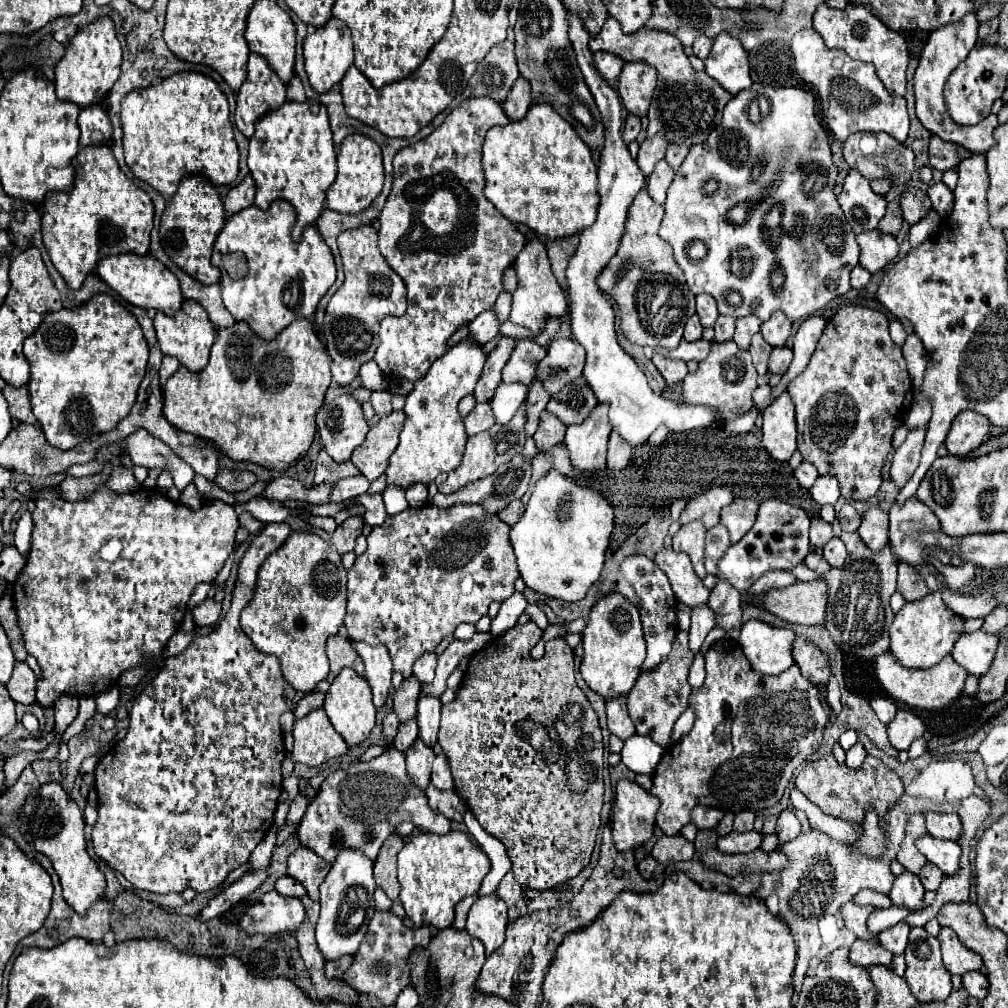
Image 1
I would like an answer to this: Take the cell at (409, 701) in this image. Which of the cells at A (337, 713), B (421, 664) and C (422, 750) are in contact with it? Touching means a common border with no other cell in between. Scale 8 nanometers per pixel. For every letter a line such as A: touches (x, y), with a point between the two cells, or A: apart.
A: apart
B: touches (417, 678)
C: apart

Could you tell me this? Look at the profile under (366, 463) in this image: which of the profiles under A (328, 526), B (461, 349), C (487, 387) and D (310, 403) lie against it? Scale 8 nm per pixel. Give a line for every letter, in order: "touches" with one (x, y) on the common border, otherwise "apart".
A: apart
B: touches (398, 441)
C: apart
D: apart

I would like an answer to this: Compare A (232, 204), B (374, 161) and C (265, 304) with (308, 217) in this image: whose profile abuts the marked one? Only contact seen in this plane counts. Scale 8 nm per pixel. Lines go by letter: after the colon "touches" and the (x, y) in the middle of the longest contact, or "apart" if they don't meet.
A: touches (255, 188)
B: touches (334, 179)
C: touches (295, 217)

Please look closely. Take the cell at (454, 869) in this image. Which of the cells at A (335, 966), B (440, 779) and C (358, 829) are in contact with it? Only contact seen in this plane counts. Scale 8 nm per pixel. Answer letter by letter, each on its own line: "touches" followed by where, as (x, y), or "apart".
A: apart
B: apart
C: touches (438, 833)

